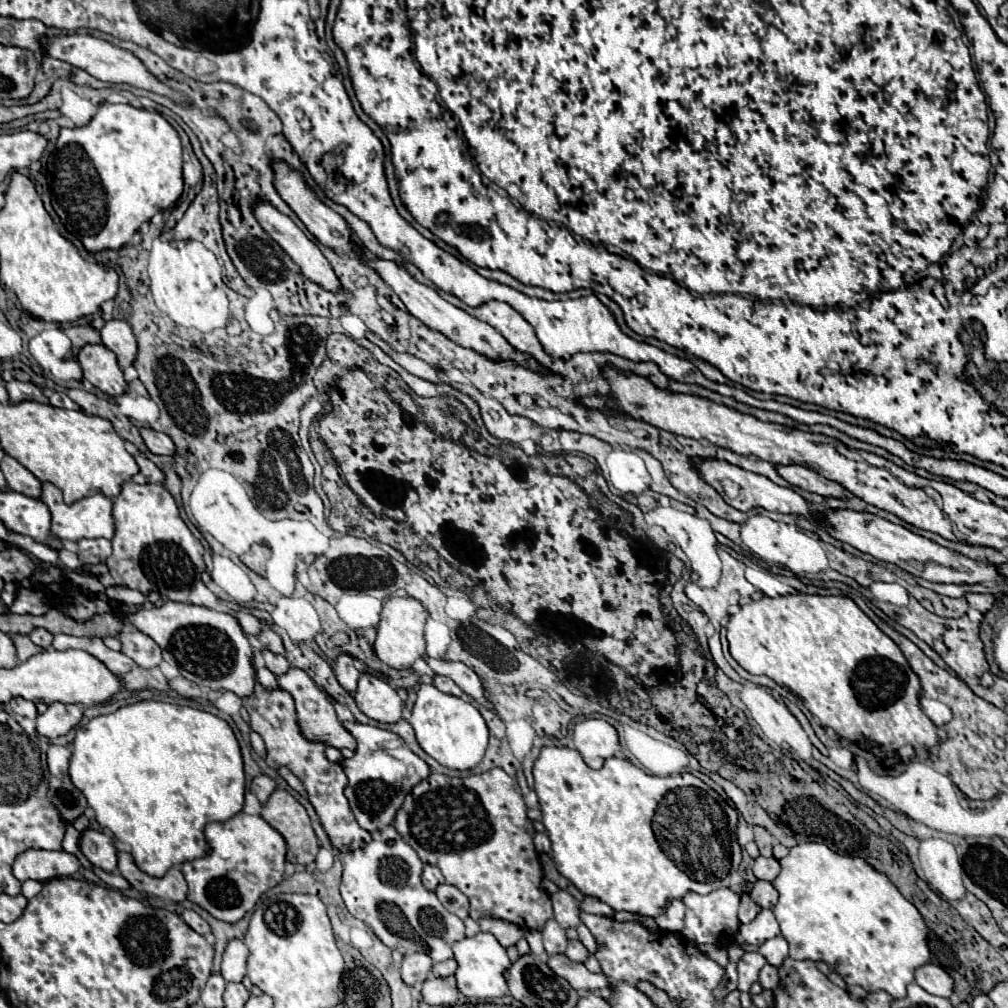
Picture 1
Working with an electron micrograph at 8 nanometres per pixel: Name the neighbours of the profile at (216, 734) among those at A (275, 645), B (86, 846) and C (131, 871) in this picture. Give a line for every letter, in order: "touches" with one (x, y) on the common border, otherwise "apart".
A: apart
B: touches (110, 833)
C: touches (149, 873)

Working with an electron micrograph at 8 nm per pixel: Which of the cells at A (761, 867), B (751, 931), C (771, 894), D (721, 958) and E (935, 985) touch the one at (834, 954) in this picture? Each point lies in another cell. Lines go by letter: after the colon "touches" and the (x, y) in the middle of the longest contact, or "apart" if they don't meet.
A: touches (778, 872)
B: touches (776, 920)
C: touches (778, 894)
D: apart
E: touches (918, 967)

